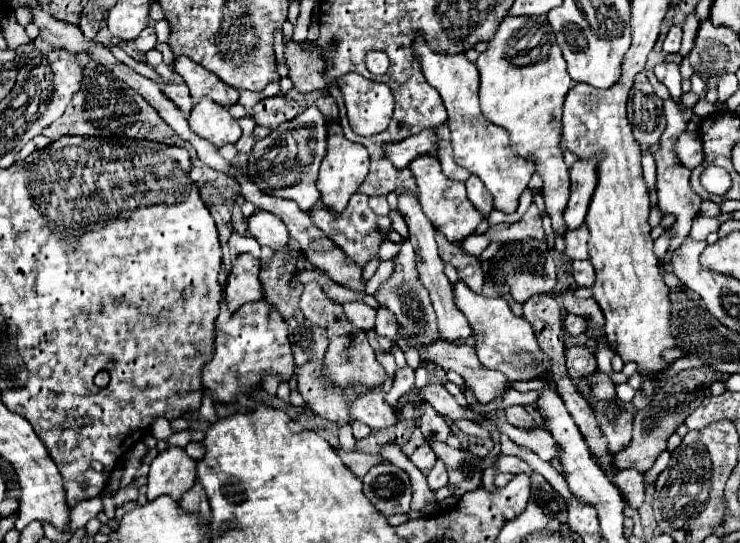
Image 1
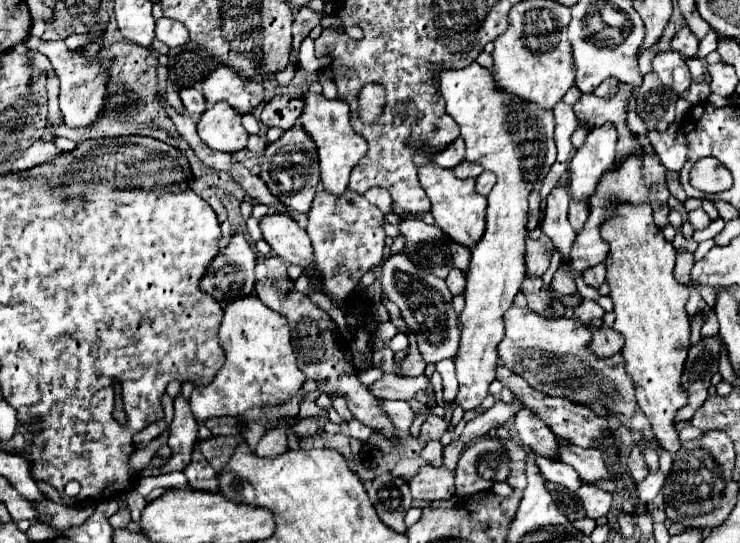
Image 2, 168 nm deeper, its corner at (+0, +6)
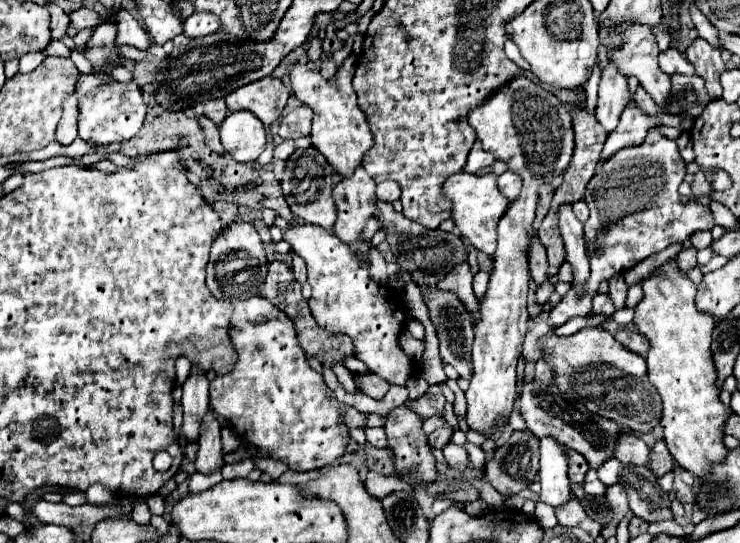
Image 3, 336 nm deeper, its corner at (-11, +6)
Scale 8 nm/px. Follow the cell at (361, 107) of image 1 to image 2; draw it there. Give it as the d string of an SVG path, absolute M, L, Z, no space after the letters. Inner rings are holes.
M367 83L357 95L359 115L363 123L375 123L385 111L385 87L381 83Z

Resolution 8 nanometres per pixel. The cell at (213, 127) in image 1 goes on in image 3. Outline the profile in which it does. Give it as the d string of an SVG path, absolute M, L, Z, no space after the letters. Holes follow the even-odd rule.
M250 111L230 113L220 125L220 137L226 153L238 163L256 161L266 149L264 125Z

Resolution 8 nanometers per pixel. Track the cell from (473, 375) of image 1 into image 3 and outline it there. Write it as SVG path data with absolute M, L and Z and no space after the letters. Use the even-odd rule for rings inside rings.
M624 433L620 435L620 443L616 443L616 459L628 465L646 465L650 461L650 449L634 433Z

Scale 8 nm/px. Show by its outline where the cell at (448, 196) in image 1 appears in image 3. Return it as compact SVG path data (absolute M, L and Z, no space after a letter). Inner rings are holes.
M460 173L448 177L444 183L444 195L454 203L452 209L452 219L456 223L456 229L460 231L462 239L472 245L478 251L484 251L486 255L494 255L496 251L496 227L502 215L508 211L510 201L498 191L498 177L496 175L470 175L470 173Z

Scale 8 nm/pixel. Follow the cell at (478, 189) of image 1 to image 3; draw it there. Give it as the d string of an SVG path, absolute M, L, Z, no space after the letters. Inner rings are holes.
M506 171L504 175L498 177L498 189L502 195L506 195L510 201L518 199L520 195L520 189L522 189L522 179L520 175L512 173L512 171Z

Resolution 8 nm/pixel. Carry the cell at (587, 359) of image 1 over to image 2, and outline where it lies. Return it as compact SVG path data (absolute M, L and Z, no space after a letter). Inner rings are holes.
M595 329L593 339L589 343L589 351L595 357L607 359L609 355L621 351L621 335L617 335L617 331L613 329Z

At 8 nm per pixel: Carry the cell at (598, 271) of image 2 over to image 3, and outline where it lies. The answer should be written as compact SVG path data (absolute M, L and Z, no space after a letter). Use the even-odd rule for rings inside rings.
M614 275L610 279L610 299L614 301L616 309L626 307L626 291L628 291L628 285L626 285L624 277L622 275Z

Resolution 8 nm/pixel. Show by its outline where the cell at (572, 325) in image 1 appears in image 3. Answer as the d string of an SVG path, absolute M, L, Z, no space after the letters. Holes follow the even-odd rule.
M596 293L592 299L592 313L604 313L604 315L612 315L616 311L612 299L608 295Z

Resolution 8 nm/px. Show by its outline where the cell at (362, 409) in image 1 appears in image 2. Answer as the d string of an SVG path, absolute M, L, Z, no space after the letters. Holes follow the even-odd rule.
M379 399L379 409L391 419L391 423L395 425L395 435L405 437L409 435L409 427L415 419L415 413L411 411L407 401L387 401L387 399Z

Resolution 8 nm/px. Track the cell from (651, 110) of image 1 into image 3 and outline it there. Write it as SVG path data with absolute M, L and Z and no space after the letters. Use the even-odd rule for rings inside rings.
M672 75L672 95L670 95L670 111L686 113L692 117L702 115L706 105L710 103L710 95L704 87L704 79L698 75Z

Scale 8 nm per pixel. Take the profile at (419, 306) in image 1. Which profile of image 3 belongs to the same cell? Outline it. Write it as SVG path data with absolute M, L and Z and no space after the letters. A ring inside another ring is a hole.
M434 287L430 293L422 289L422 295L430 309L430 319L438 331L442 361L450 363L460 373L462 379L470 379L472 377L472 341L474 341L472 317L468 315L468 311L460 303L460 299L456 299L456 295L448 293L448 291L440 291L438 287Z

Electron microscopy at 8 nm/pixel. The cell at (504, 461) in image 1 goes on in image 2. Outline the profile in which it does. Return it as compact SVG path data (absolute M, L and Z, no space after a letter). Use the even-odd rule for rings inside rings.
M533 453L533 459L535 459L535 465L539 467L541 475L547 479L547 481L553 481L553 483L559 483L571 491L575 491L577 487L581 487L581 479L579 475L573 471L573 467L561 463L561 461L551 461L547 457L541 457L537 453Z

